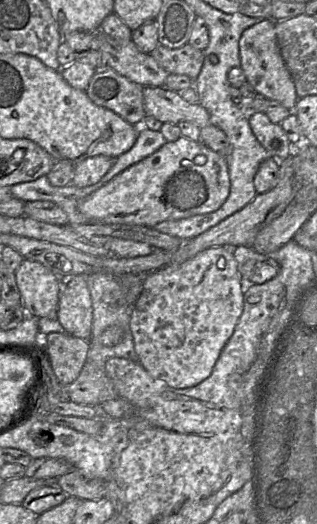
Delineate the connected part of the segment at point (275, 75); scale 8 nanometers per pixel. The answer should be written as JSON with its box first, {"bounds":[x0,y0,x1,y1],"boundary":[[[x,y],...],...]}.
{"bounds":[239,19,298,110],"boundary":[[[263,19],[243,31],[239,40],[240,67],[246,81],[268,100],[275,100],[288,110],[294,109],[298,100],[292,76],[281,56],[275,33],[275,21]]]}

